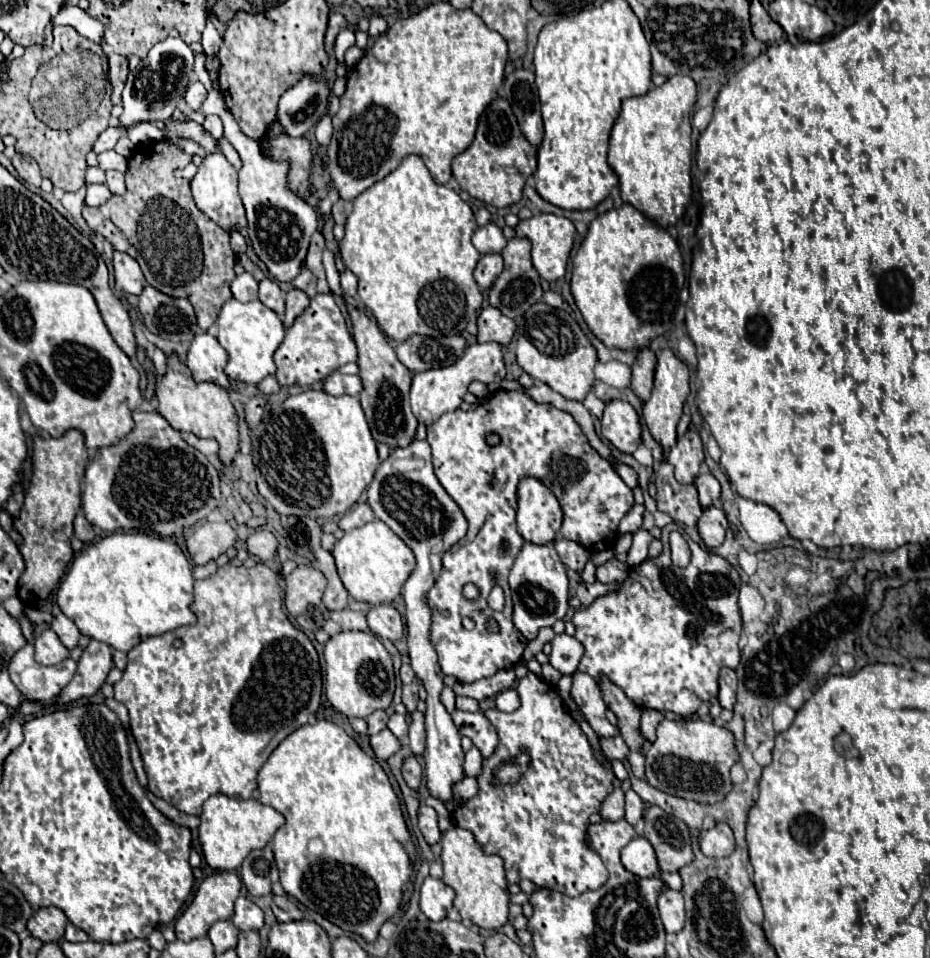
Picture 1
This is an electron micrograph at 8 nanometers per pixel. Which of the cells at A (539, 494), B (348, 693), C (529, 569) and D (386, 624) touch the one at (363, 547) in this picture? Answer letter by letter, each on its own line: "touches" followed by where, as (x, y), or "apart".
A: apart
B: apart
C: apart
D: touches (381, 603)

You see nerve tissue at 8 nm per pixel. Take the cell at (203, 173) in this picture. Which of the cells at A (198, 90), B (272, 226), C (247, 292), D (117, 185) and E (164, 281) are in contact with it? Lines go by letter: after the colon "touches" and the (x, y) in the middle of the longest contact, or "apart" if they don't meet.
A: apart
B: touches (241, 200)
C: apart
D: apart
E: touches (204, 212)

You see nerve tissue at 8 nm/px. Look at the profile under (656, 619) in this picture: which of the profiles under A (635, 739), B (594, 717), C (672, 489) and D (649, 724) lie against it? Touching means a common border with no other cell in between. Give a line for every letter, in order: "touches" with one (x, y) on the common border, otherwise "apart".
A: touches (621, 690)
B: touches (589, 674)
C: touches (679, 523)
D: touches (654, 709)

